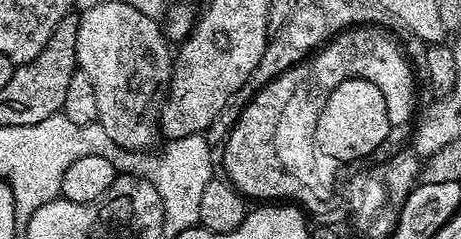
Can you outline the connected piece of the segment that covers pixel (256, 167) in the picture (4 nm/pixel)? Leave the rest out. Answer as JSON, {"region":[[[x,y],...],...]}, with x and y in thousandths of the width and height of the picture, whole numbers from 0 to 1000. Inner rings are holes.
{"region":[[[792,105],[742,130],[727,163],[701,184],[675,234],[666,280],[664,293],[657,276],[638,280],[633,293],[612,305],[594,343],[579,347],[534,435],[508,540],[482,603],[488,715],[484,728],[495,762],[540,837],[640,841],[662,870],[696,862],[698,845],[685,812],[672,808],[664,778],[638,762],[625,732],[616,678],[610,678],[610,661],[603,657],[597,561],[603,548],[616,548],[616,523],[625,523],[625,515],[659,515],[659,548],[668,548],[668,531],[677,531],[677,498],[690,506],[690,490],[698,473],[698,439],[707,439],[707,406],[716,406],[720,377],[742,339],[792,331],[820,356],[820,372],[829,372],[829,406],[837,406],[844,519],[859,527],[896,510],[894,460],[902,448],[900,339],[905,343],[905,335],[898,326],[894,268],[885,234],[876,226],[870,184],[857,159],[835,142],[831,126],[807,105]],[[657,339],[668,339],[677,356],[685,339],[694,339],[694,356],[685,372],[703,372],[698,414],[685,414],[685,389],[694,389],[694,381],[681,381],[681,464],[655,464],[659,448],[668,448],[664,423],[655,439],[625,431],[625,414],[633,414],[633,423],[642,414],[642,397],[638,397],[642,347],[651,364],[651,356],[659,356]],[[646,481],[655,481],[655,506],[646,498]]]}

